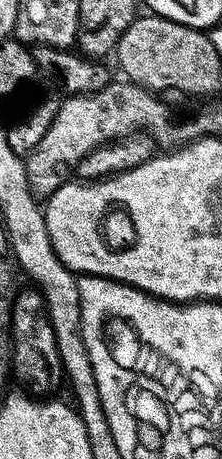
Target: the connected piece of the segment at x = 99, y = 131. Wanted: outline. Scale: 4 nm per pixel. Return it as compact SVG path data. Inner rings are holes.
M112 84L93 95L66 97L61 102L59 116L51 124L51 132L39 144L35 153L28 155L25 163L33 193L37 196L54 194L76 175L79 164L91 152L111 142L121 142L138 132L148 132L164 140L169 134L169 110L158 95L141 89L140 86Z

